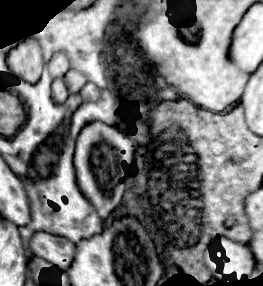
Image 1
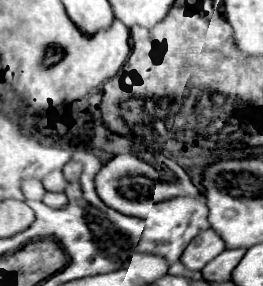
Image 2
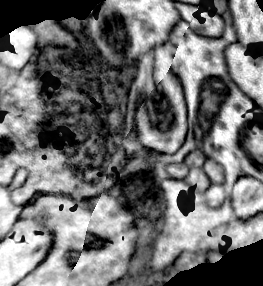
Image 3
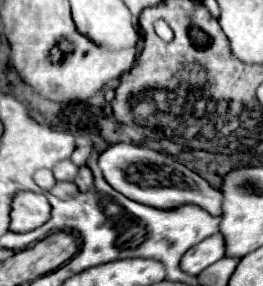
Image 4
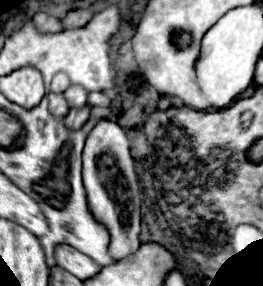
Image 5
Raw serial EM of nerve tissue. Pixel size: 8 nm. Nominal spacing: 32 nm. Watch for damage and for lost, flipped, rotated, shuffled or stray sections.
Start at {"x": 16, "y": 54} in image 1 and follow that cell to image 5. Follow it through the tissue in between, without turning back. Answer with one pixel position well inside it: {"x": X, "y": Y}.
{"x": 25, "y": 87}

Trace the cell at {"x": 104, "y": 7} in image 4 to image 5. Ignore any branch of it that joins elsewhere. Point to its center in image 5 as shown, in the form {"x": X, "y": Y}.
{"x": 224, "y": 70}

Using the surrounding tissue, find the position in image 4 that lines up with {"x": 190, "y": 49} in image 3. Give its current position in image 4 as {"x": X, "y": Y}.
{"x": 180, "y": 231}

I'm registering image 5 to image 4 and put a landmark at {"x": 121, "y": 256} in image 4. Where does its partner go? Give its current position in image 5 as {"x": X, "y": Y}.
{"x": 26, "y": 191}

